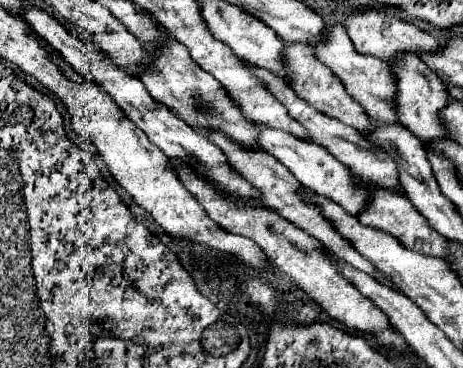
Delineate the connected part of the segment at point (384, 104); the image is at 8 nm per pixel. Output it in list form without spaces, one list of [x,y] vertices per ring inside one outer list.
[[[342,24],[326,26],[326,40],[318,44],[314,52],[318,54],[318,60],[322,60],[328,68],[332,68],[332,72],[336,72],[336,76],[340,76],[344,88],[366,108],[370,118],[382,120],[384,124],[402,124],[396,116],[396,106],[394,106],[394,96],[396,96],[394,72],[390,72],[390,66],[384,60],[354,52],[354,46],[350,44],[350,38]]]

